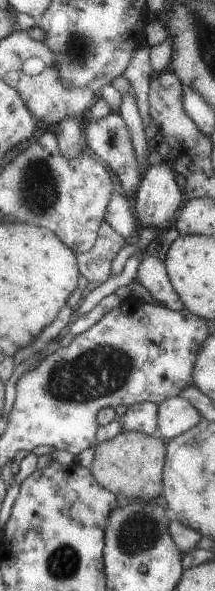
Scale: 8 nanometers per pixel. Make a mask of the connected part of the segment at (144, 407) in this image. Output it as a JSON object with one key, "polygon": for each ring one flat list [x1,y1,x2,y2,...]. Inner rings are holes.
{"polygon":[[153,402,130,405,125,414,119,418,123,431,138,431,145,435,156,435,158,409,158,404]]}

